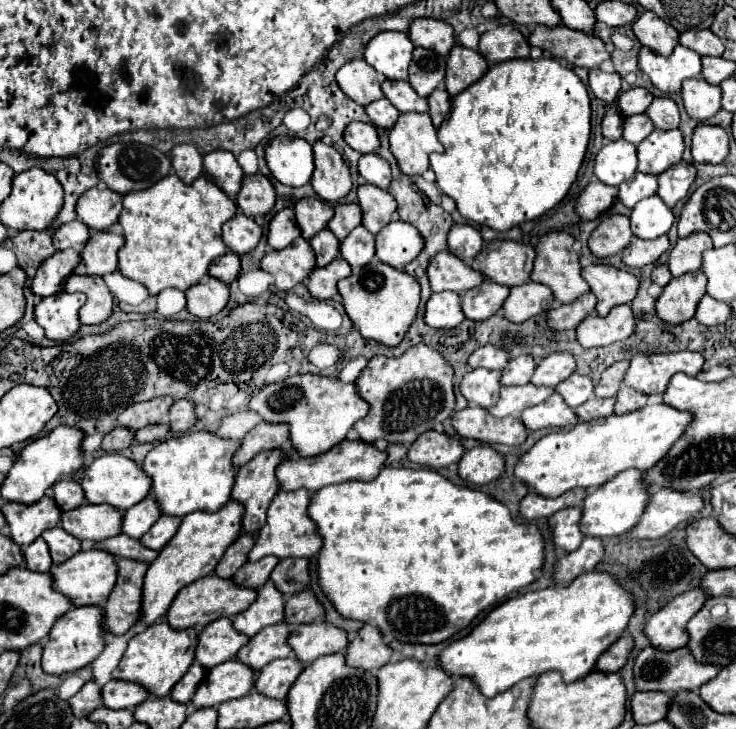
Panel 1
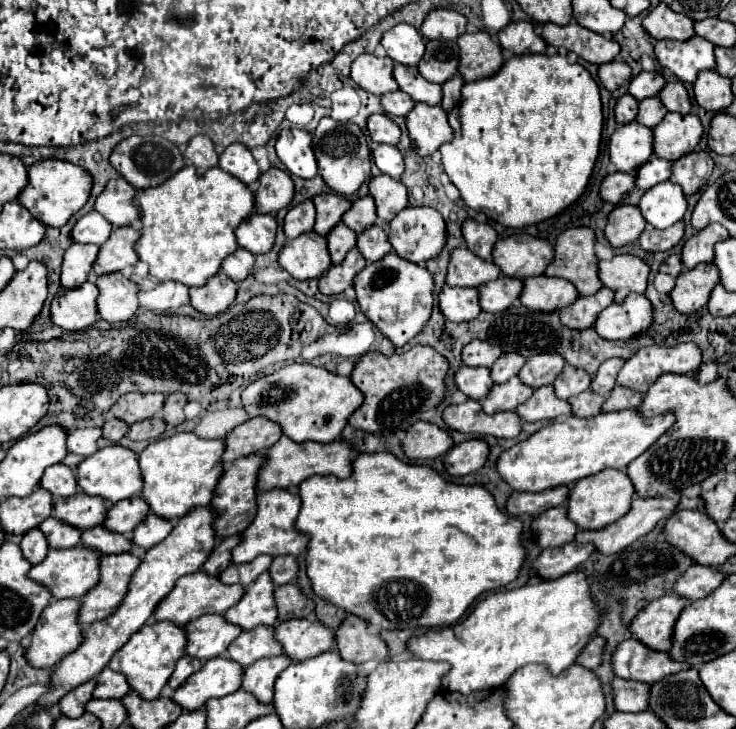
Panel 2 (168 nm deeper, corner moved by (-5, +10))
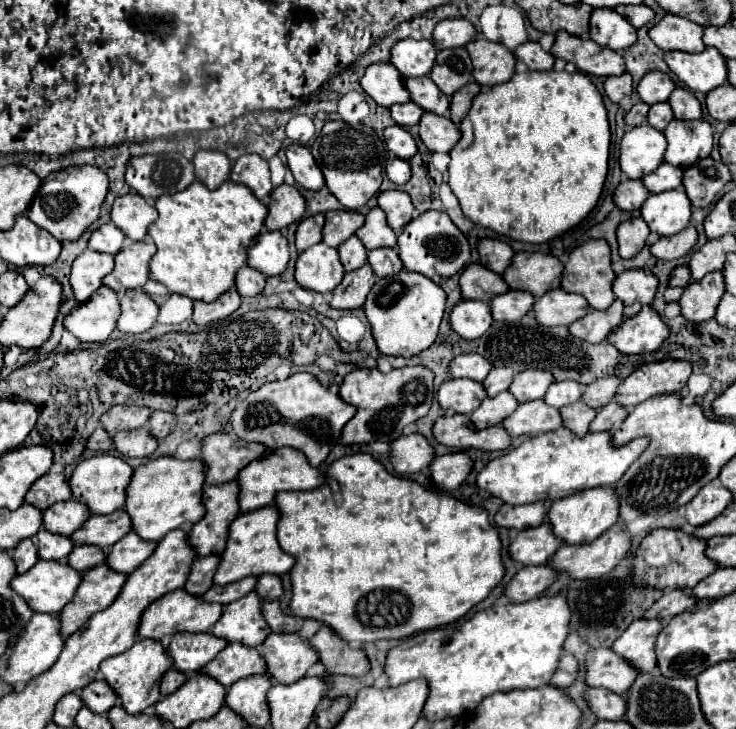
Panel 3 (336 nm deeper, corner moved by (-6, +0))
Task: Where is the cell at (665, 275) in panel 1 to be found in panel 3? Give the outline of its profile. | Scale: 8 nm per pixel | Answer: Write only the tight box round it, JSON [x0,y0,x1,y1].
[670,266,690,288]

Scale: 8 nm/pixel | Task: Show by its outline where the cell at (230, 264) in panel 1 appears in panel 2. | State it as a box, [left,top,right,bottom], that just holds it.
[221,248,255,282]

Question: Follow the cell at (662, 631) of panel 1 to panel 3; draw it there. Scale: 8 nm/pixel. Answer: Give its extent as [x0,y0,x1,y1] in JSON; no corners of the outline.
[612,620,660,672]

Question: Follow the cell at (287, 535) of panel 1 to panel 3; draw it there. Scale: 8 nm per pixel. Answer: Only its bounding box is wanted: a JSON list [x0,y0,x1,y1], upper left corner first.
[214,506,294,586]

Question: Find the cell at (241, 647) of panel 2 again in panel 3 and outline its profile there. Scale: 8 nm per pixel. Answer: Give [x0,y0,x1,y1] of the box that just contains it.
[200,644,266,688]

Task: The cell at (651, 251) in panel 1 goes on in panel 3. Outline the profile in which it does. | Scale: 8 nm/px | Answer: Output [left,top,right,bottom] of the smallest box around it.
[650,226,698,260]

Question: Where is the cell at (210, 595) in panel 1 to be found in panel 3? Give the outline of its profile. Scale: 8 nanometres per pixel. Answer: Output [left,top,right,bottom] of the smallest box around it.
[138,590,222,640]

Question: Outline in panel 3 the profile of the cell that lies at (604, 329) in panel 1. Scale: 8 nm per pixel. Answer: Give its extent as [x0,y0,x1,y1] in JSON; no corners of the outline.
[610,306,670,354]

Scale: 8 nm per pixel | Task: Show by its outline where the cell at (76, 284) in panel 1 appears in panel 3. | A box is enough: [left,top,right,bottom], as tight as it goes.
[118,290,158,334]

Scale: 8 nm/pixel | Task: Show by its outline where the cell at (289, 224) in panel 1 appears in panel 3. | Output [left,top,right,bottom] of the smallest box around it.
[296,214,326,252]

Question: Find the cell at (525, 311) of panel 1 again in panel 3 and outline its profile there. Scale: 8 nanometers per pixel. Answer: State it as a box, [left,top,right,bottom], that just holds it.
[534,288,590,326]

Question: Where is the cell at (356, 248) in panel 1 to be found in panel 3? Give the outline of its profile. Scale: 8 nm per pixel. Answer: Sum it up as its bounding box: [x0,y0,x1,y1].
[368,248,404,278]

